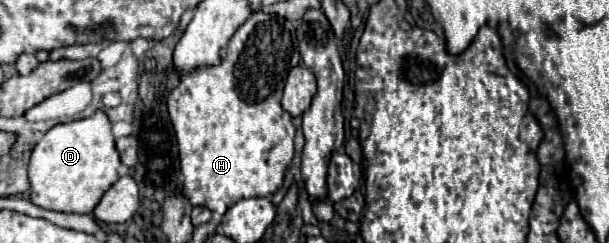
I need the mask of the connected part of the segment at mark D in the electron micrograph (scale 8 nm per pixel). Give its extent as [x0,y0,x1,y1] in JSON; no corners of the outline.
[31,110,119,214]

